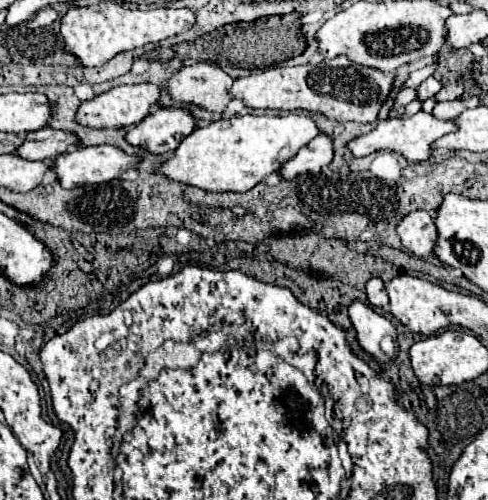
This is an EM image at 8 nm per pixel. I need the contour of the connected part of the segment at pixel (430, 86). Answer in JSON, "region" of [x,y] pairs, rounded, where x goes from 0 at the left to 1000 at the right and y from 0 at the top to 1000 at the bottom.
{"region":[[[879,154],[875,162],[867,162],[863,170],[859,170],[859,186],[855,186],[855,198],[859,202],[871,202],[875,194],[883,194],[883,190],[891,190],[891,186],[900,186],[908,178],[908,166],[900,162],[900,158],[891,158],[891,154]]]}

